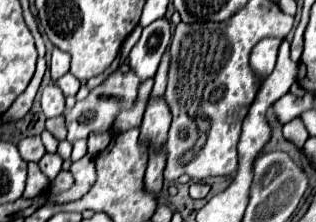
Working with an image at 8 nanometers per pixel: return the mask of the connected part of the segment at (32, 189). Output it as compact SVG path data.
M29 163L27 187L25 187L25 193L23 193L23 197L27 197L27 199L33 199L33 197L41 195L43 191L47 191L47 187L49 187L49 181L47 181L47 177L45 177L45 175L39 171L37 163Z

